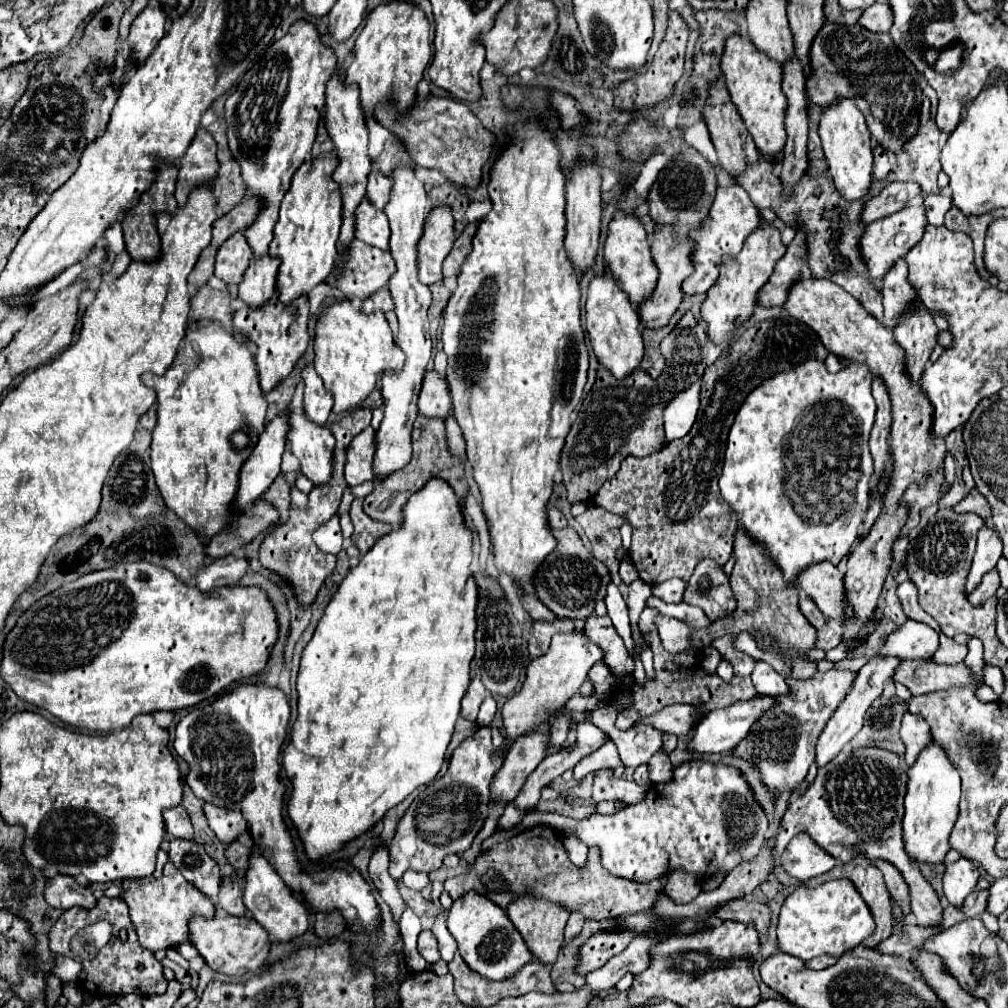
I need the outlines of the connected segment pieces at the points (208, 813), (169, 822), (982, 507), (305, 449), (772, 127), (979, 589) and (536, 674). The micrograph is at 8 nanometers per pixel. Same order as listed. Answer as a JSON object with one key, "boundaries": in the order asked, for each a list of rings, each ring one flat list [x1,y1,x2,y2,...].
{"boundaries":[[[203,803,203,813,215,837,223,843,235,841,237,835,247,829,247,821,239,809,221,809,213,803]],[[177,805,177,807,173,807,173,809,165,809,163,819,165,819,167,833,169,833,171,837,193,839,193,825,191,825,191,821,189,821,187,811,185,811,181,805]],[[973,489,961,503,957,503,955,507,953,507,957,513,977,513,979,517,983,517,983,519,989,519,991,517,991,507,989,507,989,503,987,503,987,499,977,491,977,489]],[[301,407,289,409,289,433,291,451,301,461,301,473,307,475,313,485,329,481,333,471,333,445,335,437,323,425,307,419]],[[731,35,723,47,721,71,731,93,731,101,739,109,757,149,769,155,777,155,785,147,785,95,781,93,783,67,759,51,747,37]],[[991,569,989,573,985,573,985,577,981,579,981,583,975,587,975,591,969,593,969,601,973,605,979,605,981,601,987,601,989,597,993,597,997,593,999,585,1001,585,999,573,997,573,997,569]],[[571,631,571,633,555,633,551,647,545,655,533,659,527,667,527,679,523,689,507,699,503,705,503,723,505,723,505,737,509,743,517,739,521,733,533,729,541,721,549,721,555,715,555,709,565,705,583,685,587,679,589,669,603,659,603,649,595,645,585,631]]]}

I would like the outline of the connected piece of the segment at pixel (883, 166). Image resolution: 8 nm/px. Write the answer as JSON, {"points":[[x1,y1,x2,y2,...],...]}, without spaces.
{"points":[[875,145,875,147,873,147,873,155,875,155,873,177,877,177,877,179,885,179,885,175,887,175,889,169,891,169,891,163,889,163,889,157,887,157,887,151,885,151,881,145]]}

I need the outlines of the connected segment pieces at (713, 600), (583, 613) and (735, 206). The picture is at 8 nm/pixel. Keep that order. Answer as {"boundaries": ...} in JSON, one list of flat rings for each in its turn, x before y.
{"boundaries":[[[709,559,695,567,693,577,687,581,683,601,701,607,711,621,727,617,737,607,729,579,725,577,723,569]],[[571,527,553,529,553,535,557,539,557,547,537,567,535,577,533,577,533,587,535,587,537,597,545,603,545,607,549,607,557,617,573,619,575,627,583,629,585,619,595,609,595,603,605,597,605,589,609,585,609,571,605,563,597,561,585,549,575,529]],[[733,183,729,187,717,187,717,197,709,209,709,215,701,223,699,229,689,231,689,241,693,243,693,273,681,283,681,291,685,295,697,295,707,293,718,279,718,266,723,255,737,255,743,247,745,237,759,225,759,211,749,199,747,191]]]}

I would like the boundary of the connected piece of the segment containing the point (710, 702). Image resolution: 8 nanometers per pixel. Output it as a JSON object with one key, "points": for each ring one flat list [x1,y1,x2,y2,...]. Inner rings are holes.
{"points":[[641,621,639,627,641,627,641,633,643,633,645,637,649,637,649,645,651,645,651,649,653,649,653,653,655,653,655,673,657,673,655,681,649,679,645,687,639,687,637,683,631,683,631,685,625,689,625,693,629,693,629,695,633,697,633,701,635,701,635,703,633,703,633,709,639,709,641,717,645,717,645,715,649,715,649,713,655,713,655,711,661,711,663,707,667,707,667,705,671,705,671,703,687,703,687,705,691,703,691,705,697,707,697,721,695,721,695,725,697,725,709,711,719,709,719,707,733,705,733,703,737,703,737,701,749,701,749,699,753,699,753,697,757,695,757,691,755,691,755,687,753,687,753,683,751,683,749,677,747,677,747,679,733,677,731,683,725,683,719,675,707,675,707,673,703,673,701,667,699,667,699,653,689,651,689,653,683,653,681,657,669,655,669,653,663,649,661,641,659,641,657,627,655,627,653,621],[669,659,681,663,681,665,683,665,683,671,679,671,679,673,667,673,667,671,663,671,663,663,669,661]]}

